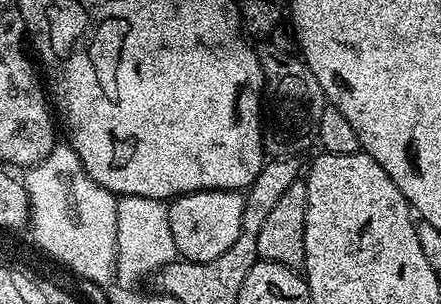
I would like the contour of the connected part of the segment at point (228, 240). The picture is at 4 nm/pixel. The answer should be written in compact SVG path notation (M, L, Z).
M209 189L184 193L169 202L168 223L172 226L172 243L183 261L208 263L216 255L224 255L242 234L245 196L237 189Z

